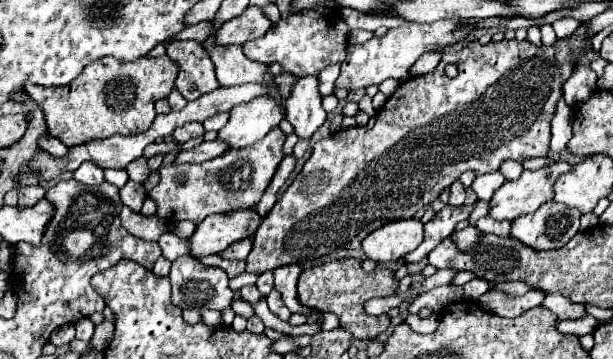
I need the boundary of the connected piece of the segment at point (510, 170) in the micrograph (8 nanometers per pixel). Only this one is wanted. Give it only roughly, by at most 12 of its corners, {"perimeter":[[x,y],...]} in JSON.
{"perimeter":[[505,161],[501,173],[505,179],[517,179],[525,171],[521,163]]}

